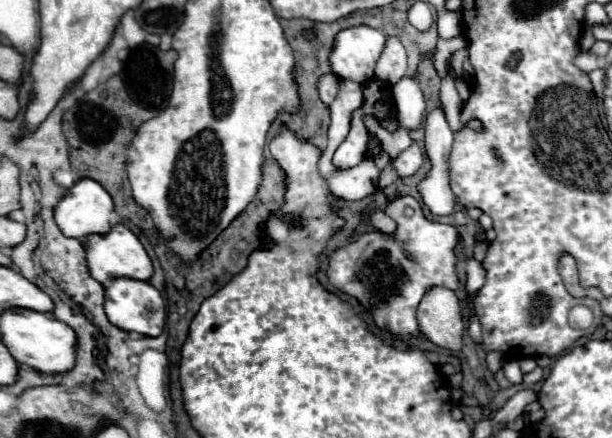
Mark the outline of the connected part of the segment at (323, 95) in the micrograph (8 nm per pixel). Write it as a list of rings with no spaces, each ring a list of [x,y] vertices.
[[[322,74],[316,82],[316,88],[318,88],[318,94],[320,94],[320,100],[330,106],[332,100],[336,98],[338,94],[338,88],[340,88],[340,78],[336,74]]]

